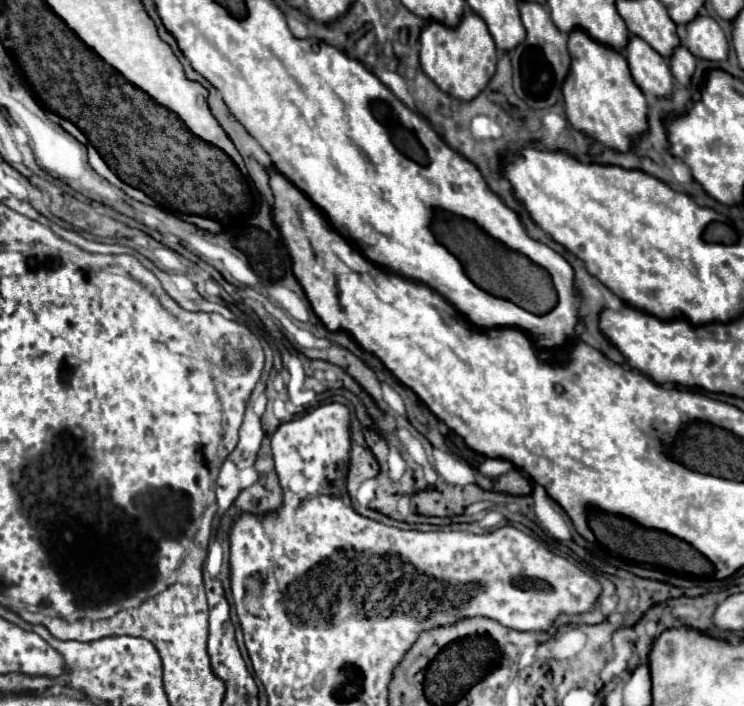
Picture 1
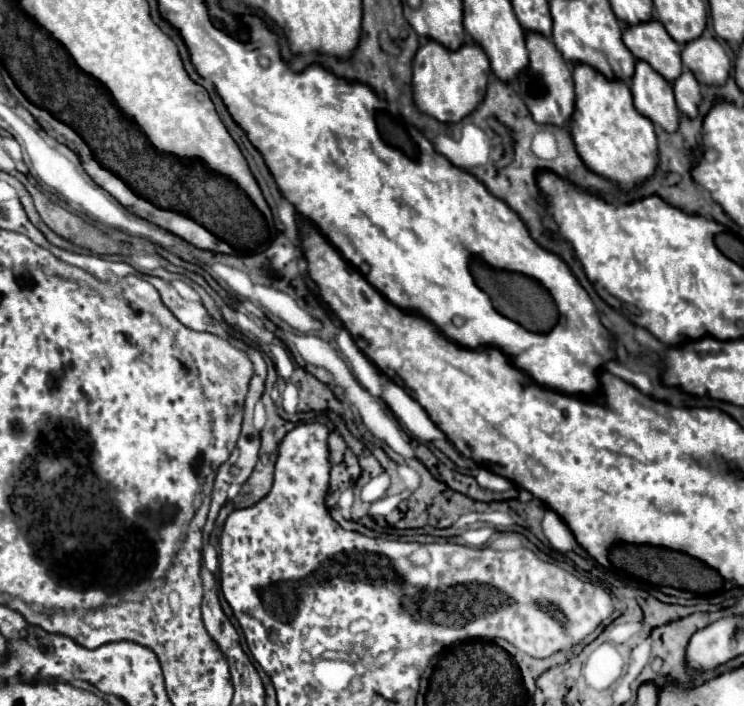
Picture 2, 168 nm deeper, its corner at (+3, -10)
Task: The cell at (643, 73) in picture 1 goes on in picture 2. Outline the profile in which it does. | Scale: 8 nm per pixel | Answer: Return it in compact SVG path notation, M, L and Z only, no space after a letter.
M637 60L635 64L631 92L635 108L643 116L647 116L667 132L677 130L679 110L673 98L671 82L667 82L659 72L655 72L645 60Z

